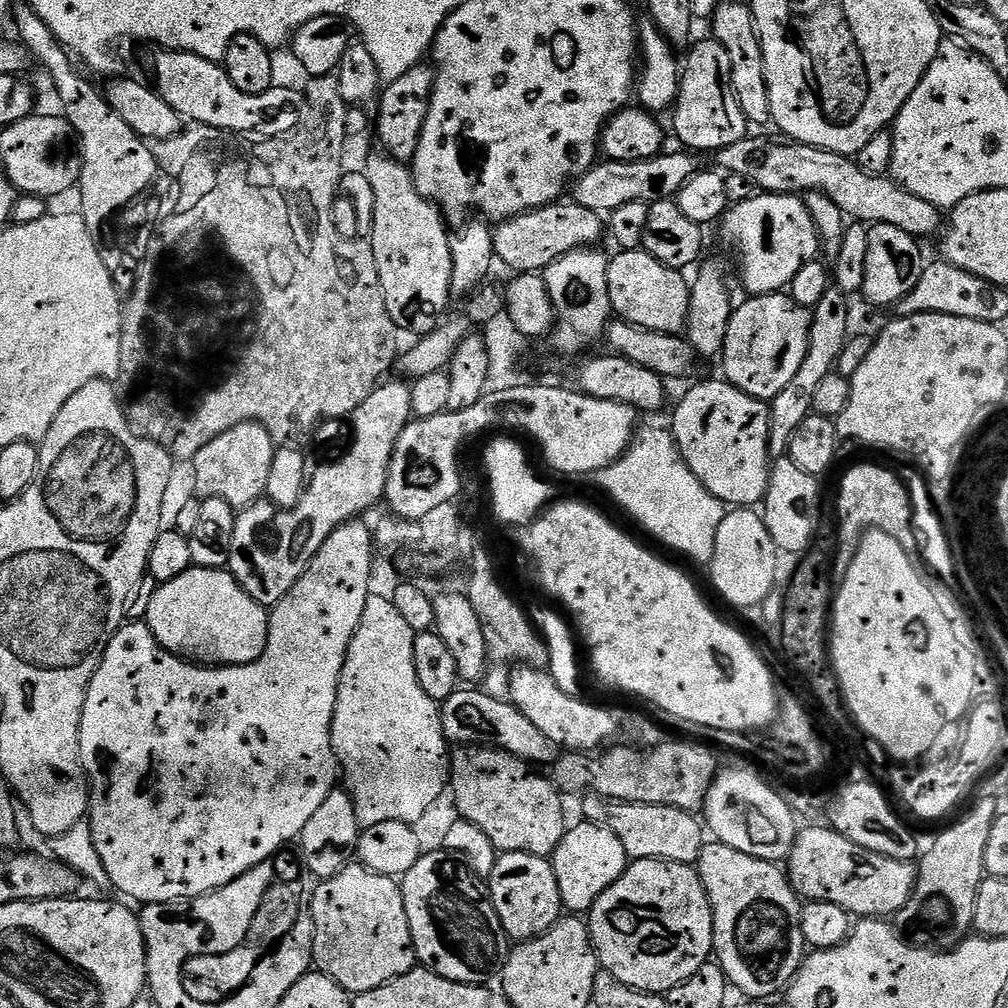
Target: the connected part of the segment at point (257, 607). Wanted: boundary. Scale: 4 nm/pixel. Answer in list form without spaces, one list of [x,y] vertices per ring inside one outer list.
[[[190,567],[178,574],[178,578],[163,581],[151,600],[147,601],[146,608],[146,623],[154,638],[158,638],[158,642],[167,652],[175,652],[177,656],[189,662],[201,666],[249,664],[266,650],[269,609],[250,598],[244,587],[225,569]]]

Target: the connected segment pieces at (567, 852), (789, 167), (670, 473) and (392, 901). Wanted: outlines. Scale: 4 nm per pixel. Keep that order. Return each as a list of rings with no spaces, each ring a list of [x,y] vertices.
[[[587,822],[576,824],[573,828],[571,825],[565,831],[562,842],[558,842],[550,859],[554,874],[558,878],[562,902],[565,909],[572,914],[591,912],[594,902],[598,902],[598,898],[602,898],[602,894],[606,894],[606,890],[610,890],[610,886],[618,882],[618,878],[622,878],[630,863],[626,846],[622,846],[618,834],[614,834],[602,824]]]
[[[754,136],[719,148],[714,154],[715,167],[725,174],[733,172],[751,178],[768,194],[803,194],[808,191],[821,191],[841,208],[845,217],[869,226],[874,224],[898,226],[898,230],[906,230],[906,234],[917,238],[932,236],[936,231],[937,235],[941,231],[941,209],[926,202],[926,198],[918,198],[918,194],[910,194],[901,184],[897,184],[895,179],[887,175],[875,176],[872,172],[862,170],[853,157],[806,146],[797,140],[787,138],[767,140],[764,136]]]
[[[641,427],[623,456],[595,473],[594,480],[600,483],[602,491],[609,492],[650,535],[657,536],[666,547],[692,560],[711,561],[714,538],[718,538],[718,526],[726,505],[714,498],[714,494],[698,482],[690,466],[680,459],[676,440],[667,427]]]
[[[359,862],[349,863],[329,880],[315,885],[312,921],[312,959],[315,967],[350,994],[374,990],[417,967],[404,893],[401,885],[391,876],[372,872]]]

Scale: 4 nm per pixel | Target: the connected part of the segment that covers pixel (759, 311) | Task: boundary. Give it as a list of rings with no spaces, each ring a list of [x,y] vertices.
[[[773,294],[770,296],[752,296],[744,305],[737,307],[730,318],[730,326],[726,330],[724,339],[724,372],[729,384],[750,394],[759,400],[770,402],[798,374],[798,366],[802,366],[802,358],[806,358],[808,349],[808,339],[810,338],[810,326],[812,318],[809,309],[802,307],[798,302],[794,302],[791,295]]]

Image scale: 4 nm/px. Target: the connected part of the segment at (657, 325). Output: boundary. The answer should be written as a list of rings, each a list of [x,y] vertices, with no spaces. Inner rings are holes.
[[[620,250],[608,262],[608,289],[613,313],[629,324],[655,332],[679,333],[687,325],[692,305],[689,281],[683,271],[658,262],[643,250]]]

